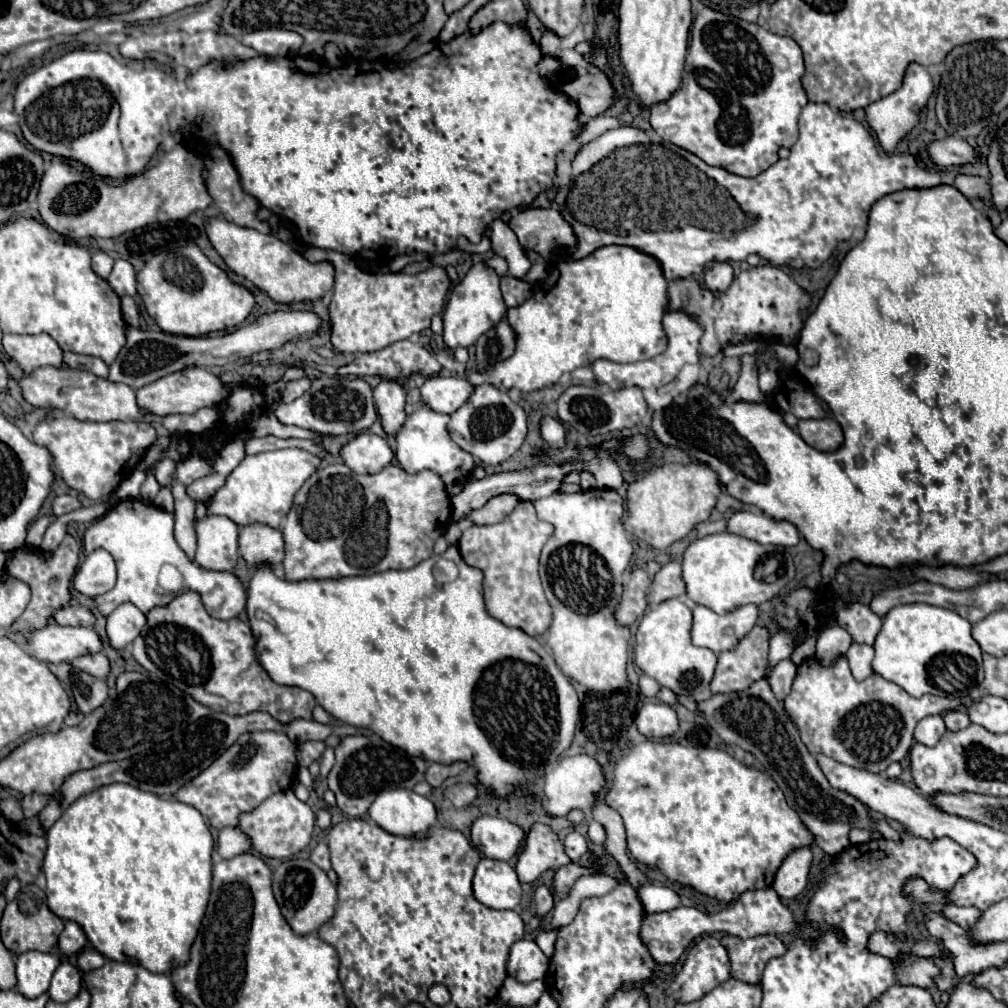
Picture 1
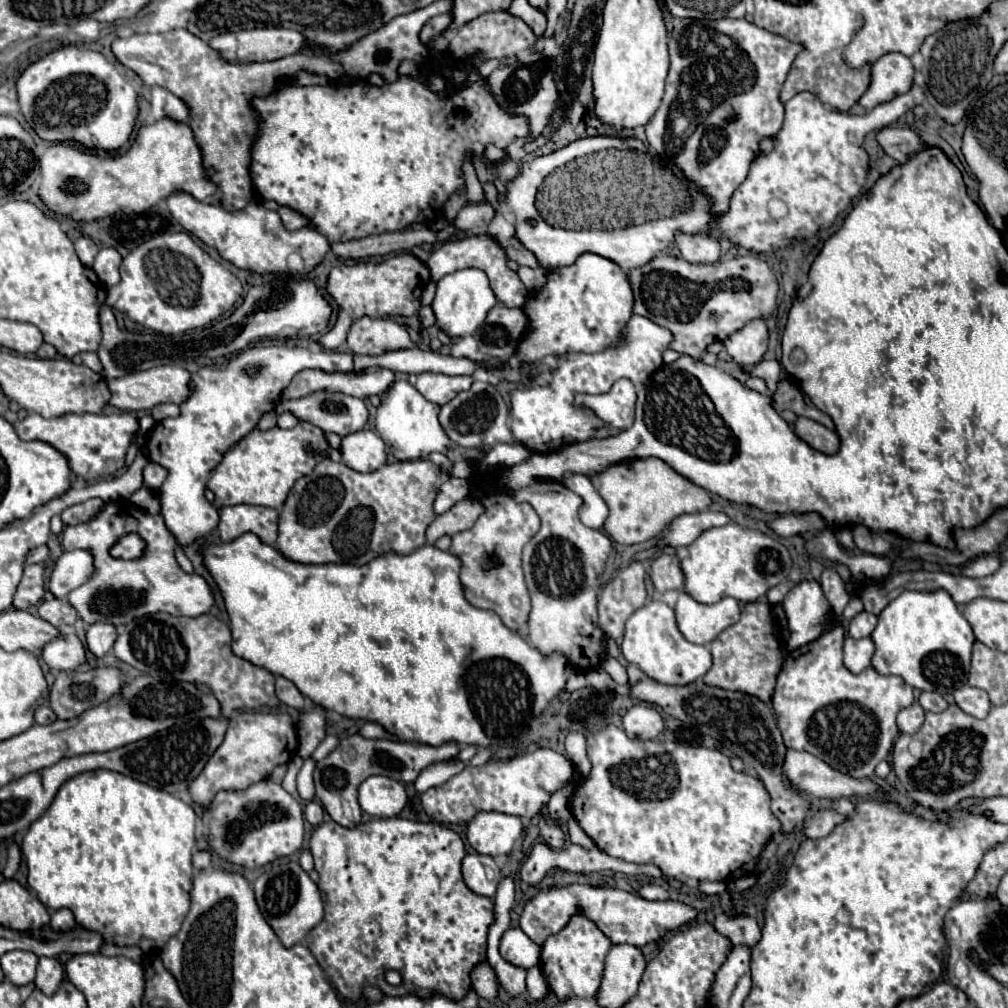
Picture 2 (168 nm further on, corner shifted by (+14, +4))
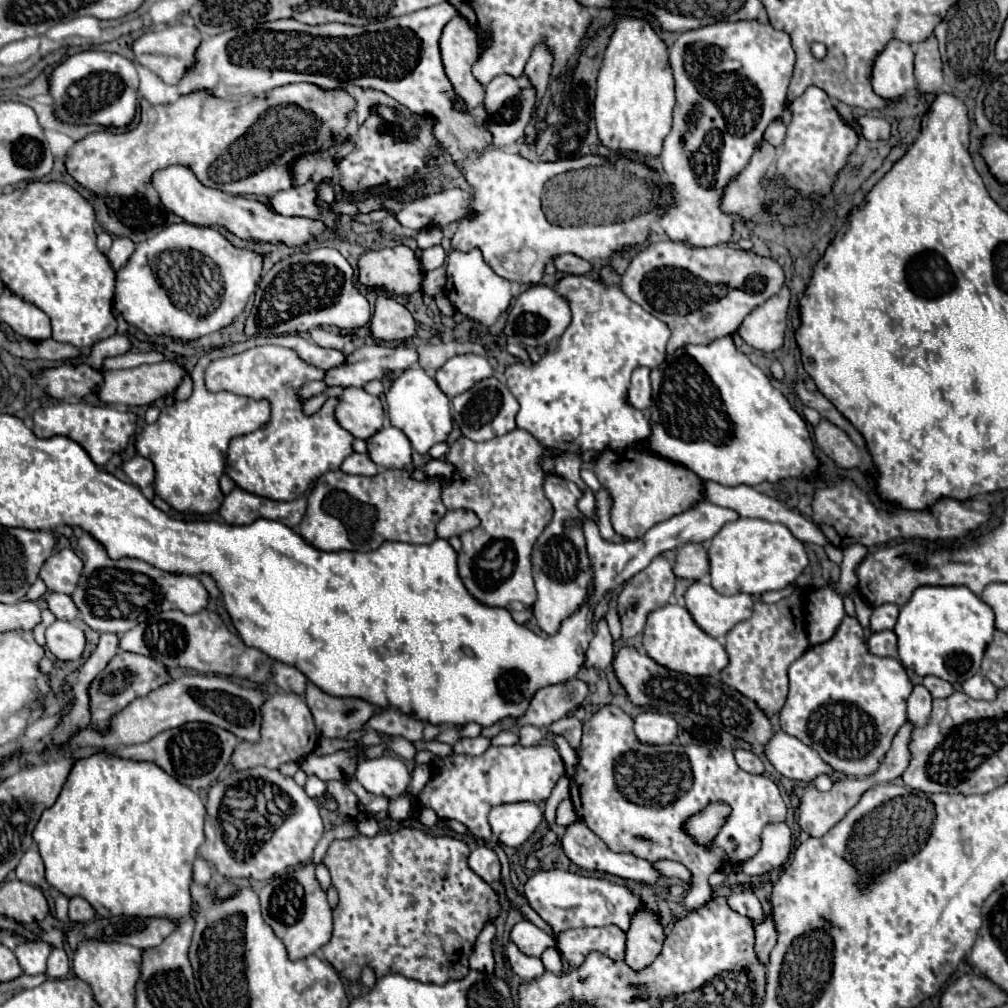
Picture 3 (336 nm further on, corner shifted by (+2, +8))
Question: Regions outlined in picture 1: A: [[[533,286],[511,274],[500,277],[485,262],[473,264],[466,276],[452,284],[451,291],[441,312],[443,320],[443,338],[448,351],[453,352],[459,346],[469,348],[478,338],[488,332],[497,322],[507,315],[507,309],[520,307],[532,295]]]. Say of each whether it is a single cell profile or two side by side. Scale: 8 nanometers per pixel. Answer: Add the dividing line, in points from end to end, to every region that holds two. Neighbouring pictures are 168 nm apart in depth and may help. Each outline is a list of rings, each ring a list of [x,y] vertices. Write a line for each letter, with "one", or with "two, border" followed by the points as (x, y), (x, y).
A: two, border (501, 277), (499, 279), (499, 289), (507, 308)

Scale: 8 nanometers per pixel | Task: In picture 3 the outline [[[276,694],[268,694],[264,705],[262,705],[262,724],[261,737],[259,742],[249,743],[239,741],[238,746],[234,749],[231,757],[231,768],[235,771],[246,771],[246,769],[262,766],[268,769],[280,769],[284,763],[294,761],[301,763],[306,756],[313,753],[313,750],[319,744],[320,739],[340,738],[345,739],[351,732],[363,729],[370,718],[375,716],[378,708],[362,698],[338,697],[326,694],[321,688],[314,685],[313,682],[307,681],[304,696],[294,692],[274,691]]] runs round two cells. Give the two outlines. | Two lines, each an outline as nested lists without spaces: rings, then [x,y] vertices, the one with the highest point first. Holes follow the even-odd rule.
[[[310,681],[304,697],[320,739],[345,739],[351,732],[363,729],[378,711],[362,698],[332,696]]]
[[[274,691],[276,694],[271,696],[268,694],[264,705],[262,705],[262,724],[261,737],[259,742],[249,743],[239,741],[238,746],[234,749],[231,757],[231,768],[235,771],[246,771],[246,769],[262,766],[268,769],[280,769],[284,763],[294,761],[301,763],[306,756],[313,753],[313,750],[319,744],[320,737],[315,728],[315,722],[311,714],[310,708],[306,705],[305,697],[294,692]]]

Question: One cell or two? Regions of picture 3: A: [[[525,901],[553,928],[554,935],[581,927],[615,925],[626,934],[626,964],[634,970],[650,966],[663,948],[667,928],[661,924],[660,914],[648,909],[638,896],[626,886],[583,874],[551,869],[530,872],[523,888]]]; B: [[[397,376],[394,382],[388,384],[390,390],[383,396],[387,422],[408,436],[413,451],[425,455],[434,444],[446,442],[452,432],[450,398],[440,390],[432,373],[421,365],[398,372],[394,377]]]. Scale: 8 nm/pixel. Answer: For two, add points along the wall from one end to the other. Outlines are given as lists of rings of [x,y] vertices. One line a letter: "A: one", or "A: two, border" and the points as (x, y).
A: two, border (645, 907), (638, 909), (631, 916), (625, 933)
B: one

